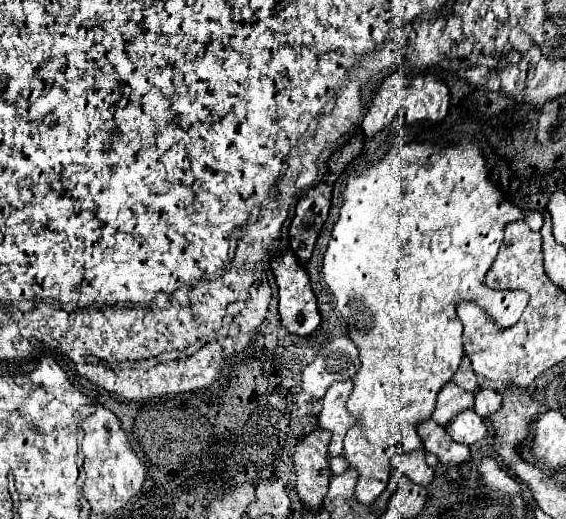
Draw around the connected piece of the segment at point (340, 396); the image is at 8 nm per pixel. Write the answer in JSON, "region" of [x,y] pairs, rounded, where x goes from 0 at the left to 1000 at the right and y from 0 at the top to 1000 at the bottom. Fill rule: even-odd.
{"region":[[[599,734],[581,746],[574,765],[567,769],[567,796],[564,796],[564,823],[585,834],[585,854],[581,854],[581,877],[599,881],[602,861],[606,861],[606,842],[613,827],[620,823],[620,803],[610,788],[610,773],[624,750],[620,734]]]}

